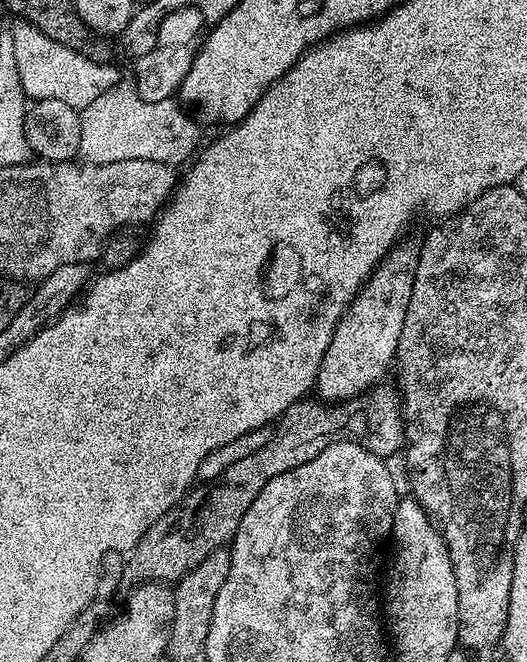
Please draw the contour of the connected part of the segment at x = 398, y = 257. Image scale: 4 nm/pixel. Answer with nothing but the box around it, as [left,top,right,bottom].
[315,238,421,402]

